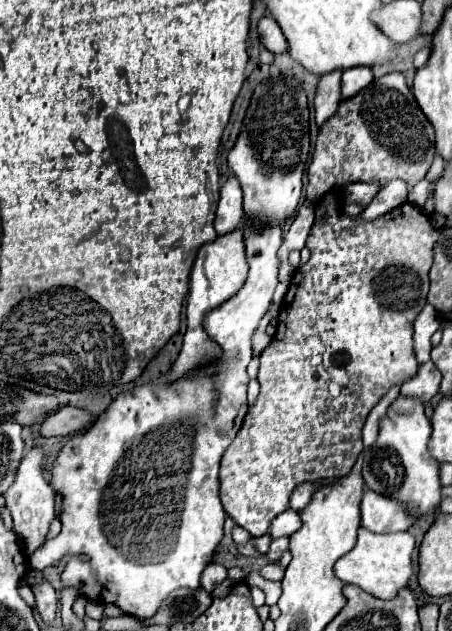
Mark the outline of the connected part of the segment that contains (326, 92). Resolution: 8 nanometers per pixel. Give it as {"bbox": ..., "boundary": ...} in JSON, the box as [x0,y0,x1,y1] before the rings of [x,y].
{"bbox":[314,70,340,126],"boundary":[[[336,70],[336,74],[324,74],[324,78],[320,78],[318,82],[318,90],[316,90],[316,98],[314,98],[314,108],[316,108],[316,124],[322,126],[338,108],[340,104],[340,70]]]}

